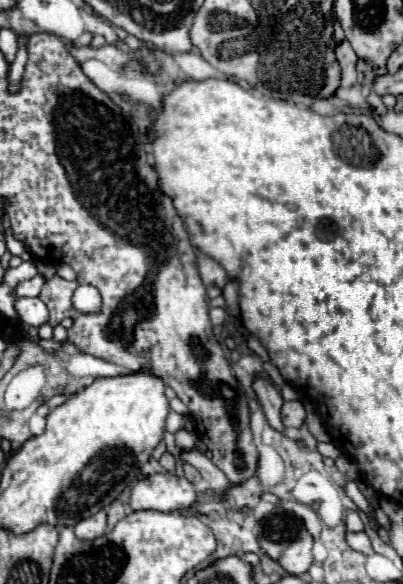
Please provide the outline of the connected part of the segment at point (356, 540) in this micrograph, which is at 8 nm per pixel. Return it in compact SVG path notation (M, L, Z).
M348 532L348 544L350 544L354 550L358 550L358 552L362 552L362 554L366 554L366 556L374 554L372 544L370 544L370 538L368 538L364 532L358 532L358 534Z

